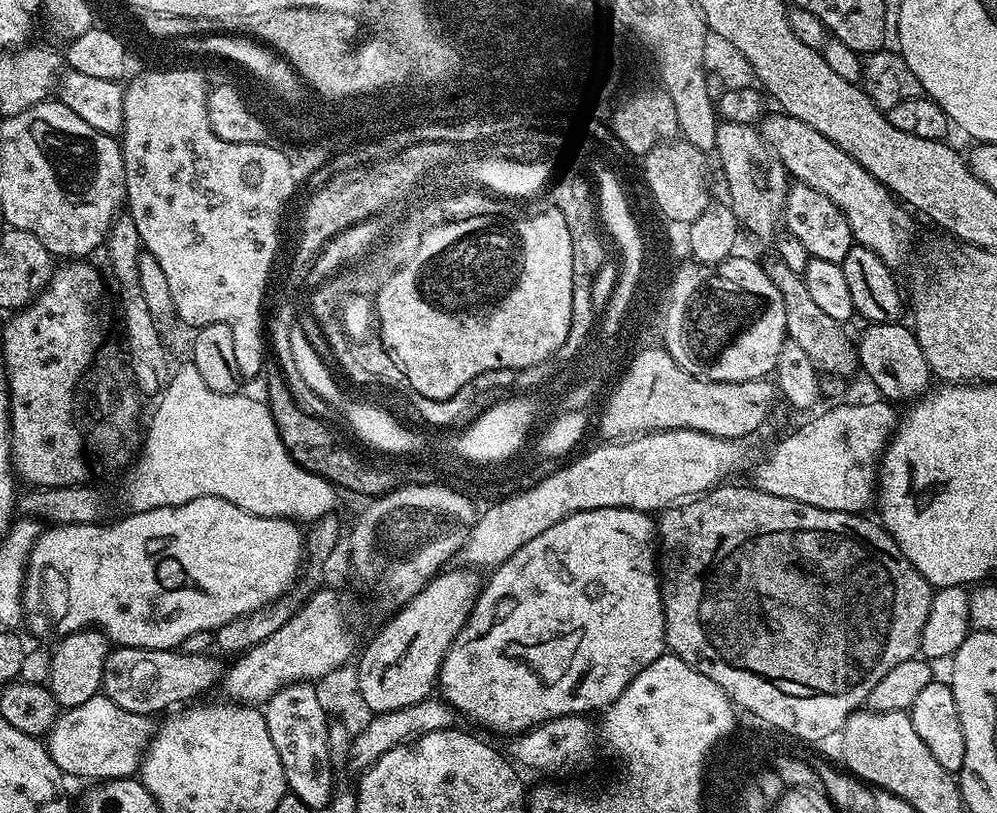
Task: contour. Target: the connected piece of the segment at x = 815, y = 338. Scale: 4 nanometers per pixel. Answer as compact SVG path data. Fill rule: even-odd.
M779 258L773 259L773 264L769 263L766 271L770 282L778 286L778 294L782 294L782 302L786 302L788 339L798 342L798 346L802 346L802 350L810 354L810 358L821 373L830 372L840 376L848 376L852 371L855 373L858 368L855 343L851 339L848 341L847 334L840 329L843 327L837 320L827 316L822 306L817 306L814 297L810 295L810 290L806 290L803 275L790 270Z

